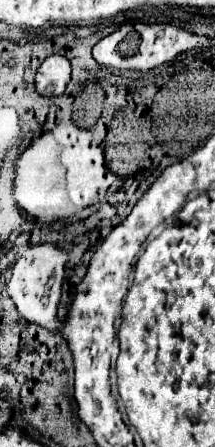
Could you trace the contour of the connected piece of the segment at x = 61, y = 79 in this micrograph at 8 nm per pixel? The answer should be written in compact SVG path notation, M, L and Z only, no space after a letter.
M53 54L45 58L45 62L37 70L37 92L41 96L61 96L71 76L69 60L61 54Z

